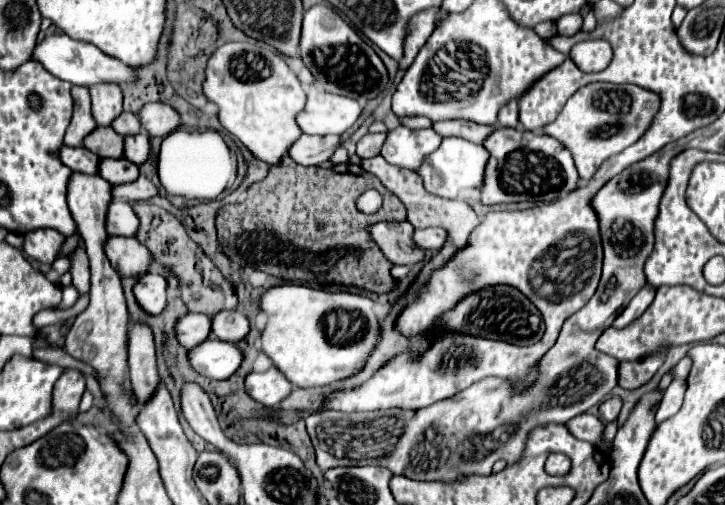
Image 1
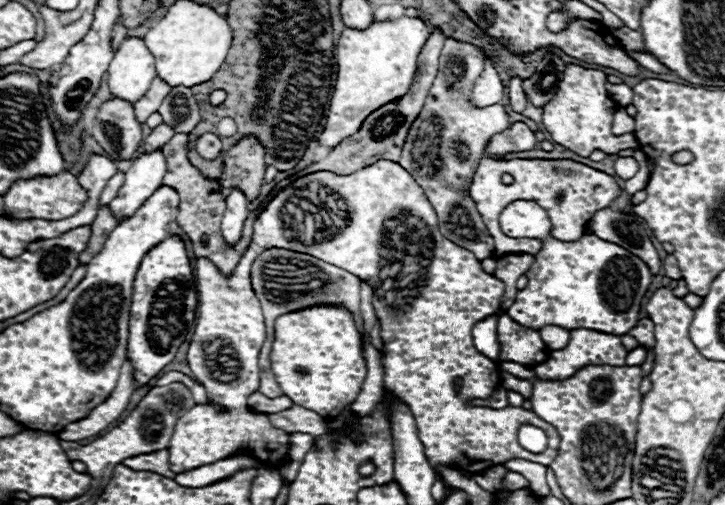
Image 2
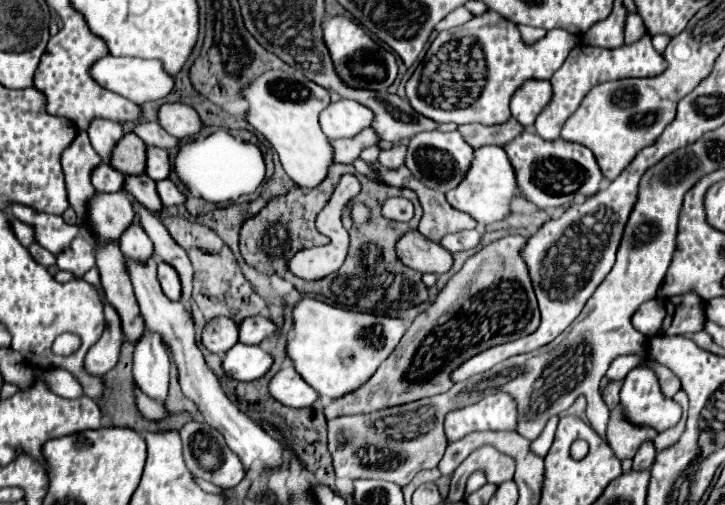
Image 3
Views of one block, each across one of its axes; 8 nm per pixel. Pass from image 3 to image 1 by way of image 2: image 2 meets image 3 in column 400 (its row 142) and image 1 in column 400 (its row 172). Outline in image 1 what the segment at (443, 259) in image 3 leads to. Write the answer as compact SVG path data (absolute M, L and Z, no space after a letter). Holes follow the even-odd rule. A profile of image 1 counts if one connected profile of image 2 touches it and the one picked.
M406 220L404 222L376 222L368 226L368 232L392 264L412 266L424 258L424 250L420 250L412 242L414 228Z

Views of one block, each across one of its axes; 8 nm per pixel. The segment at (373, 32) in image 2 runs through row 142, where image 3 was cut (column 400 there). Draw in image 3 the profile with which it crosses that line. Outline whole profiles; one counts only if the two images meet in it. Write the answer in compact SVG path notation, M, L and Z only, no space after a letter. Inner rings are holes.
M302 298L296 302L292 310L292 324L294 338L288 338L286 354L304 382L318 392L320 400L344 396L352 392L352 388L364 384L364 380L376 372L380 362L390 356L406 332L400 318L344 310L314 298Z

